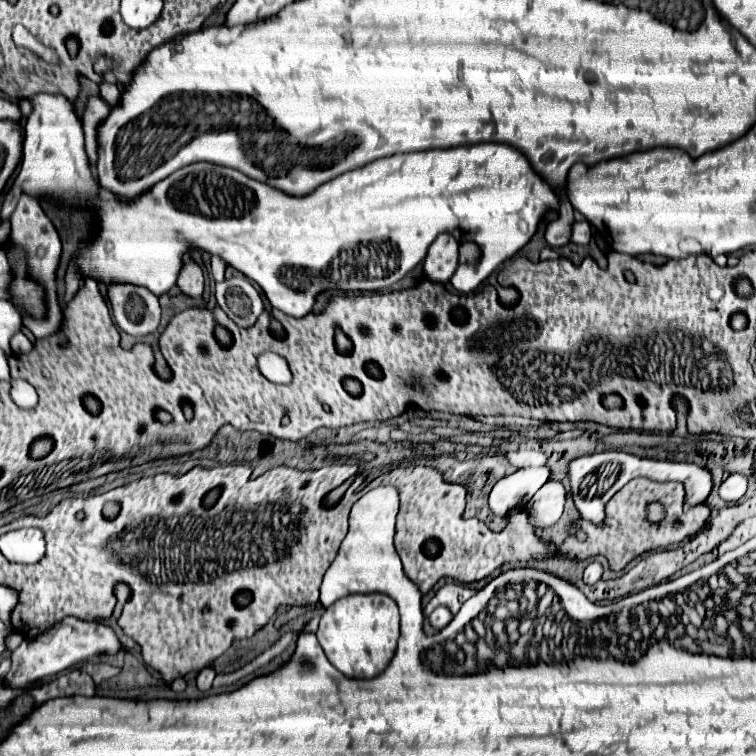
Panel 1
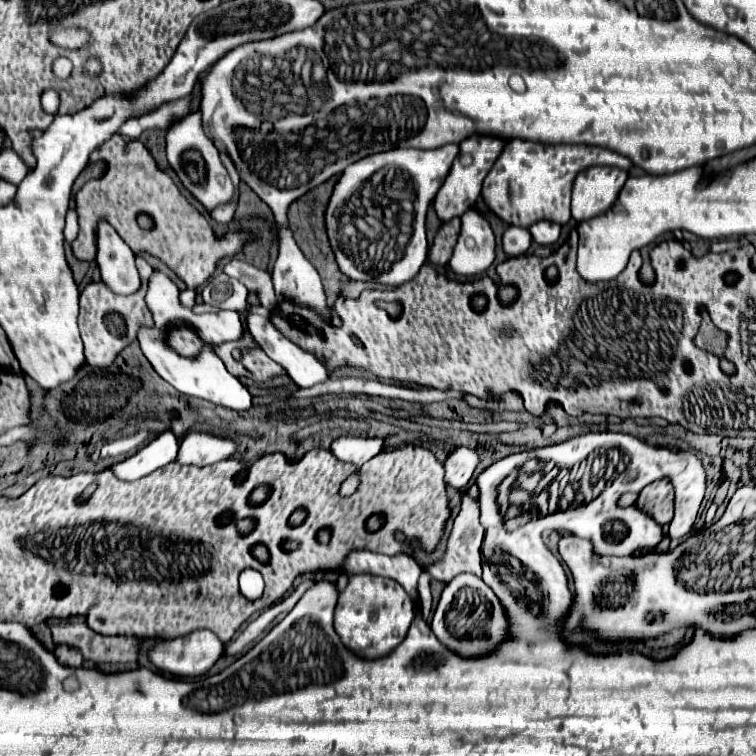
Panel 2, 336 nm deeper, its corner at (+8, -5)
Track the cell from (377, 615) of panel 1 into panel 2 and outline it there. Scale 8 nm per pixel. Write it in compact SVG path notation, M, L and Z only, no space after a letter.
M352 575L346 589L338 597L334 629L350 651L366 659L378 659L404 641L412 619L414 605L400 583L376 575Z

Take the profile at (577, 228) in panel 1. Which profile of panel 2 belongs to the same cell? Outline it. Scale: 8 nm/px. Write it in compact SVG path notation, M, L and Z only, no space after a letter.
M538 221L538 223L530 225L528 231L530 231L532 239L538 245L552 245L560 237L560 225L558 223L552 223L552 221Z

